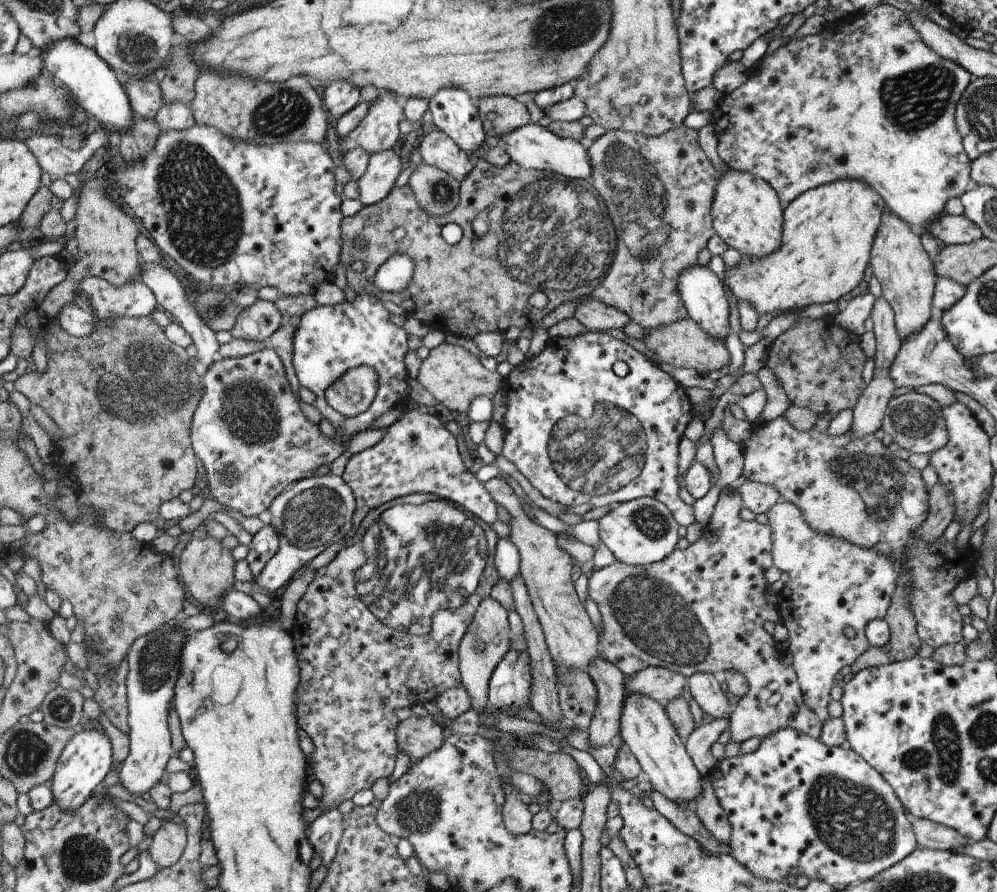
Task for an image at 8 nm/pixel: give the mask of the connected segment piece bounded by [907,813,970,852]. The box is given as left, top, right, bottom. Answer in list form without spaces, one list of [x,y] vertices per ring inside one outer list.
[[[907,813],[907,816],[910,817],[917,847],[920,849],[957,852],[970,842],[970,840],[962,837],[956,830],[950,829],[948,826],[934,823],[929,819],[914,817],[909,813]]]

